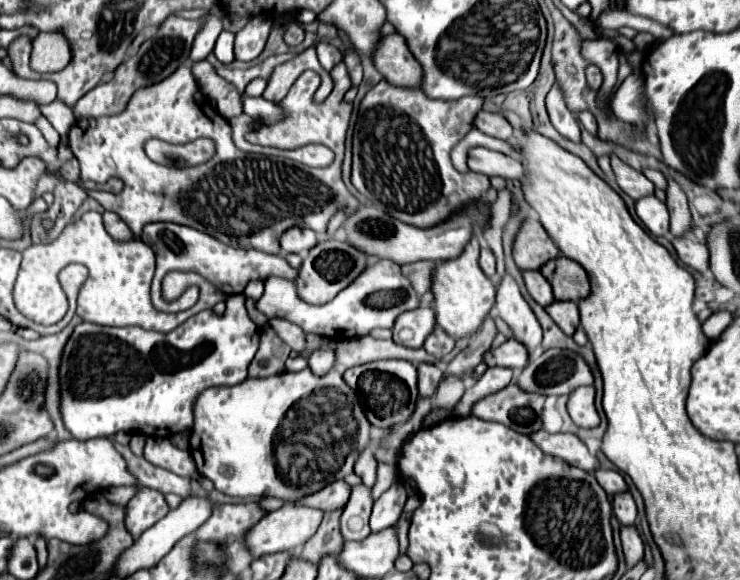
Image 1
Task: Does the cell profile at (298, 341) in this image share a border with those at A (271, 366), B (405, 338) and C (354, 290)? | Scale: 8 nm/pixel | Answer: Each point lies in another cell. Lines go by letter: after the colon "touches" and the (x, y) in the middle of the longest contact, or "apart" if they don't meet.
A: touches (280, 337)
B: apart
C: touches (291, 323)

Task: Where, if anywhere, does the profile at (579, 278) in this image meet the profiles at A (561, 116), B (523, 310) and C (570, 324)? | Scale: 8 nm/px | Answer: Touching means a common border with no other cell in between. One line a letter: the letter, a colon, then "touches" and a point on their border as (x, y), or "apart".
A: apart
B: apart
C: touches (567, 300)

